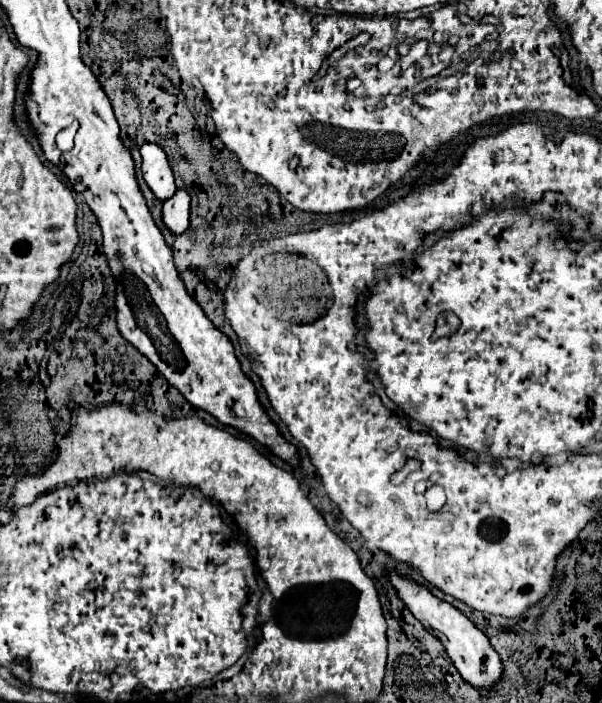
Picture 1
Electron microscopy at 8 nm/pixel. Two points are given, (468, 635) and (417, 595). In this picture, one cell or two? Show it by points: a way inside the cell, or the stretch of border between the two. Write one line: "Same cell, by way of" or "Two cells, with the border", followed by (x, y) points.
Same cell, by way of (437, 624)

